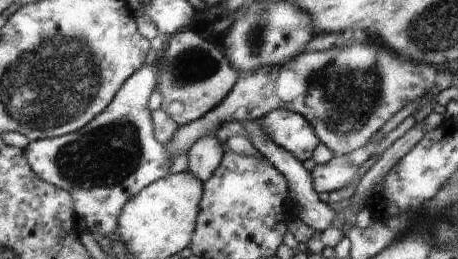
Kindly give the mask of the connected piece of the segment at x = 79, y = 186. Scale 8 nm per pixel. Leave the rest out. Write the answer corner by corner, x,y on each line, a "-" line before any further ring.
143,66
125,80
109,108
81,131
30,142
25,149
29,165
40,180
72,194
77,213
90,233
104,237
115,233
129,200
171,174
171,154
157,140
155,124
147,108
155,86
157,74
151,66

